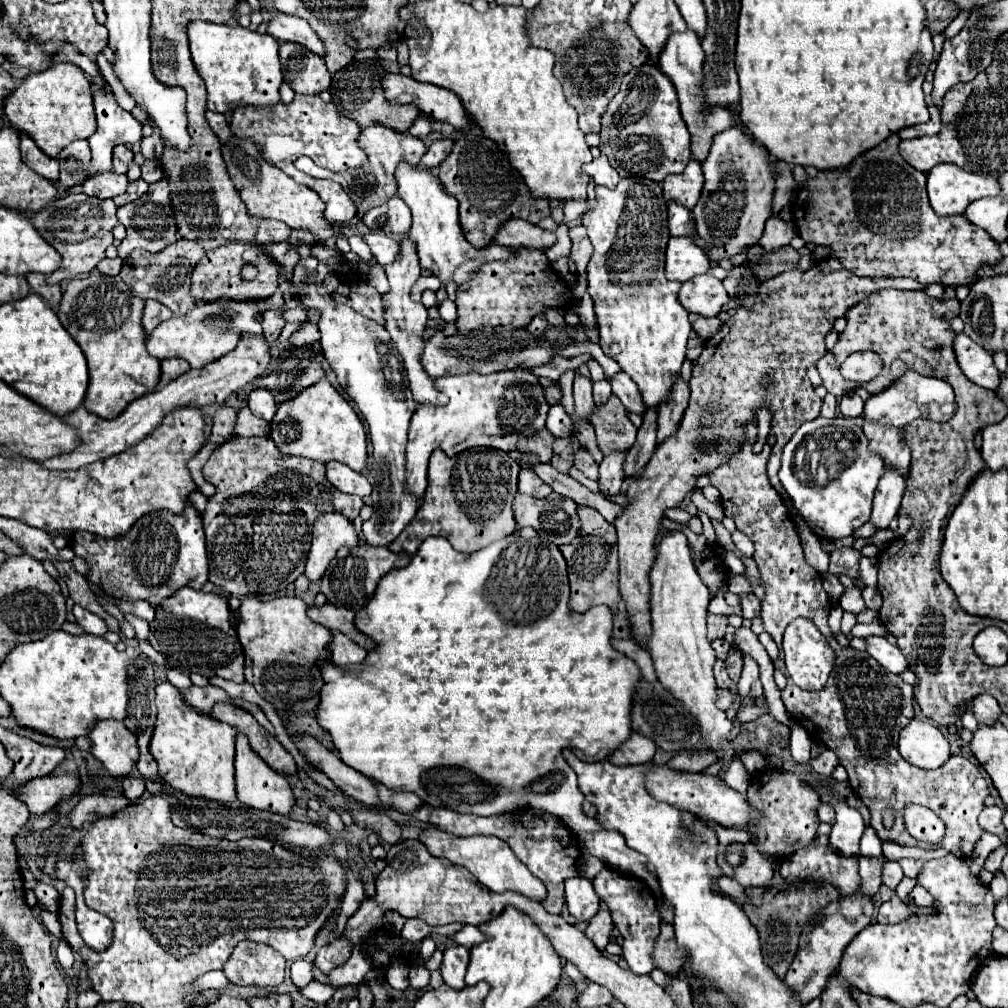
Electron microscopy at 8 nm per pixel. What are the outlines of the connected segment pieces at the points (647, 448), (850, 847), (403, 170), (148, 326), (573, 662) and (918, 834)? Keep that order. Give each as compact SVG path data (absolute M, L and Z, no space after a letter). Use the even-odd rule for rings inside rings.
M648 408L644 414L644 424L638 430L638 438L626 456L626 466L624 466L626 476L638 476L644 470L646 462L650 460L656 448L656 430L658 430L656 420L658 420L658 410Z
M820 790L820 800L828 802L836 810L836 822L830 834L830 846L844 856L860 856L858 842L864 832L864 822L858 810L850 808L842 798L834 796L828 790Z
M402 160L402 164L396 168L396 182L398 182L398 196L408 204L408 208L412 210L412 228L410 228L410 240L416 246L418 258L420 258L420 266L432 270L432 274L436 274L442 284L446 284L448 280L454 280L458 286L464 284L466 280L470 280L470 276L474 274L474 270L490 260L508 260L514 256L514 250L504 248L500 244L490 244L482 250L476 250L474 246L468 244L468 240L462 234L460 228L460 220L458 220L458 200L454 196L450 196L448 192L444 192L442 182L438 180L438 176L424 168L424 166L414 166L410 168L410 164L406 164L406 160Z
M146 300L146 310L144 310L144 318L142 318L144 330L150 334L160 322L168 320L170 316L172 316L172 312L164 304L158 304L156 300Z
M520 528L518 534L510 534L504 540L486 546L478 552L464 554L452 548L452 544L444 536L428 536L410 564L406 568L398 568L388 572L376 588L374 598L356 614L356 628L368 634L378 648L366 656L366 660L354 668L354 672L342 672L334 664L326 662L322 668L324 688L320 692L320 706L316 718L324 730L330 732L334 746L340 752L340 758L362 772L364 776L374 776L374 780L382 782L390 790L398 792L414 792L422 798L422 802L434 808L450 808L454 812L476 814L476 816L494 816L502 812L514 812L518 808L536 808L546 810L558 818L562 818L576 832L594 832L600 830L600 824L594 818L584 816L582 802L584 796L578 790L576 776L568 762L562 756L564 748L574 750L586 762L598 762L606 758L618 744L628 740L630 728L630 700L634 698L636 686L642 680L642 672L638 664L626 654L614 650L612 646L612 612L602 604L584 614L572 612L568 608L570 600L570 584L566 574L566 562L558 546L544 542L538 532L532 528ZM492 574L502 574L502 580L492 594L488 590L488 582Z
M906 806L902 810L902 818L904 818L904 824L908 828L908 832L916 838L916 840L922 840L922 842L930 842L930 844L940 844L942 842L942 836L944 836L944 824L942 820L932 812L928 810L926 806Z

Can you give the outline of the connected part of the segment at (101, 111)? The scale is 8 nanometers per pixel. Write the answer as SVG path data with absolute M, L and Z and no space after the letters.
M106 84L104 88L92 86L94 92L94 108L98 118L98 130L88 138L92 160L90 160L90 172L86 178L112 170L112 148L116 144L136 144L142 140L142 126L140 122L130 114L124 112Z

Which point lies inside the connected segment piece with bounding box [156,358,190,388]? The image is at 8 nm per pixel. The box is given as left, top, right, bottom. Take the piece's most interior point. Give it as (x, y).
(173, 367)

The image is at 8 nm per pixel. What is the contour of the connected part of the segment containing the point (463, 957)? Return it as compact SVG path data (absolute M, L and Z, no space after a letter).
M452 946L444 952L444 960L440 966L442 978L444 982L454 988L460 990L464 988L464 974L466 974L466 960L468 960L468 950L464 946Z

